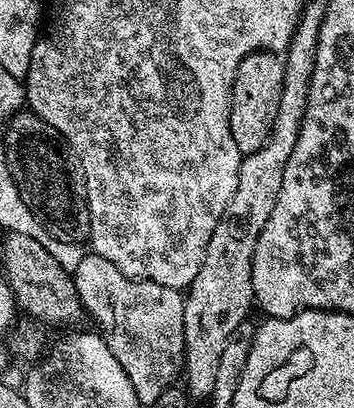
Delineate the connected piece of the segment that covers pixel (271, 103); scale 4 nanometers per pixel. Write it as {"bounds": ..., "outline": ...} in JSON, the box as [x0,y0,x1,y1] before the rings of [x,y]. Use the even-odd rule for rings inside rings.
{"bounds":[230,52,284,156],"outline":[[[259,52],[250,54],[241,62],[236,72],[236,80],[232,88],[232,104],[230,105],[230,127],[232,140],[236,140],[236,148],[240,148],[243,156],[256,152],[268,140],[268,132],[272,132],[272,120],[276,120],[276,104],[280,104],[280,88],[284,84],[283,59],[277,54]]]}

